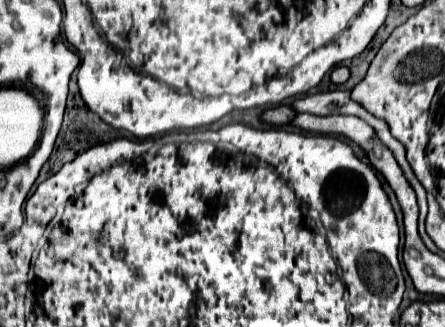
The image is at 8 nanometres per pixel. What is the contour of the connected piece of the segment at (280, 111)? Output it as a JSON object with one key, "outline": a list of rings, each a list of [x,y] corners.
{"outline":[[[282,104],[282,106],[276,106],[276,108],[266,110],[266,112],[260,116],[260,120],[262,120],[264,124],[282,126],[282,124],[288,124],[294,116],[296,116],[296,114],[292,112],[292,108],[290,108],[290,106],[286,106],[286,104]]]}

